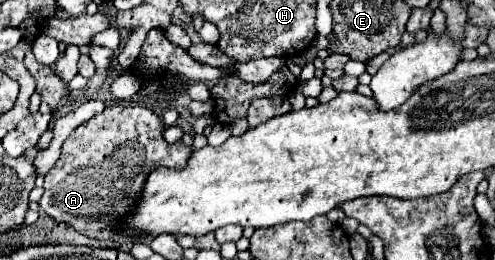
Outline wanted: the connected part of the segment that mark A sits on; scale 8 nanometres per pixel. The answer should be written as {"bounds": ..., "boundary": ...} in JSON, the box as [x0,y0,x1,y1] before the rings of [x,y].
{"bounds":[38,104,193,244],"boundary":[[[113,104],[113,106],[107,106],[105,112],[93,116],[91,120],[77,126],[71,132],[71,136],[63,142],[61,158],[57,160],[55,168],[45,176],[44,193],[38,203],[41,209],[47,212],[53,220],[71,226],[73,230],[77,230],[79,234],[83,234],[87,238],[113,240],[119,244],[145,242],[147,240],[145,234],[141,234],[141,236],[139,234],[123,234],[123,232],[119,234],[117,220],[125,218],[125,214],[129,214],[133,210],[133,206],[137,204],[137,200],[141,196],[141,190],[143,190],[147,176],[155,168],[159,168],[159,166],[185,168],[191,154],[193,154],[193,148],[185,146],[183,142],[167,144],[163,140],[163,122],[149,108]]]}

